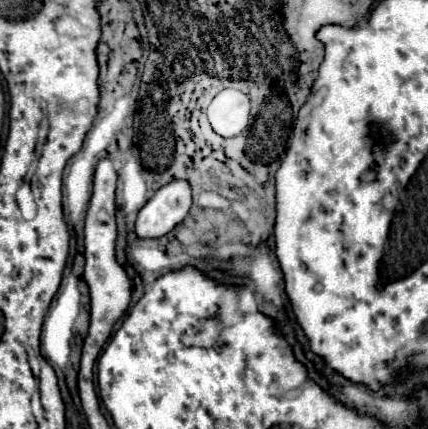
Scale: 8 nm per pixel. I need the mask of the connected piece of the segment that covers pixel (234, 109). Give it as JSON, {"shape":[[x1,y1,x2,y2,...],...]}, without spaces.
{"shape":[[225,89,211,101,207,117,217,135,235,137,249,125,249,97,237,89]]}

